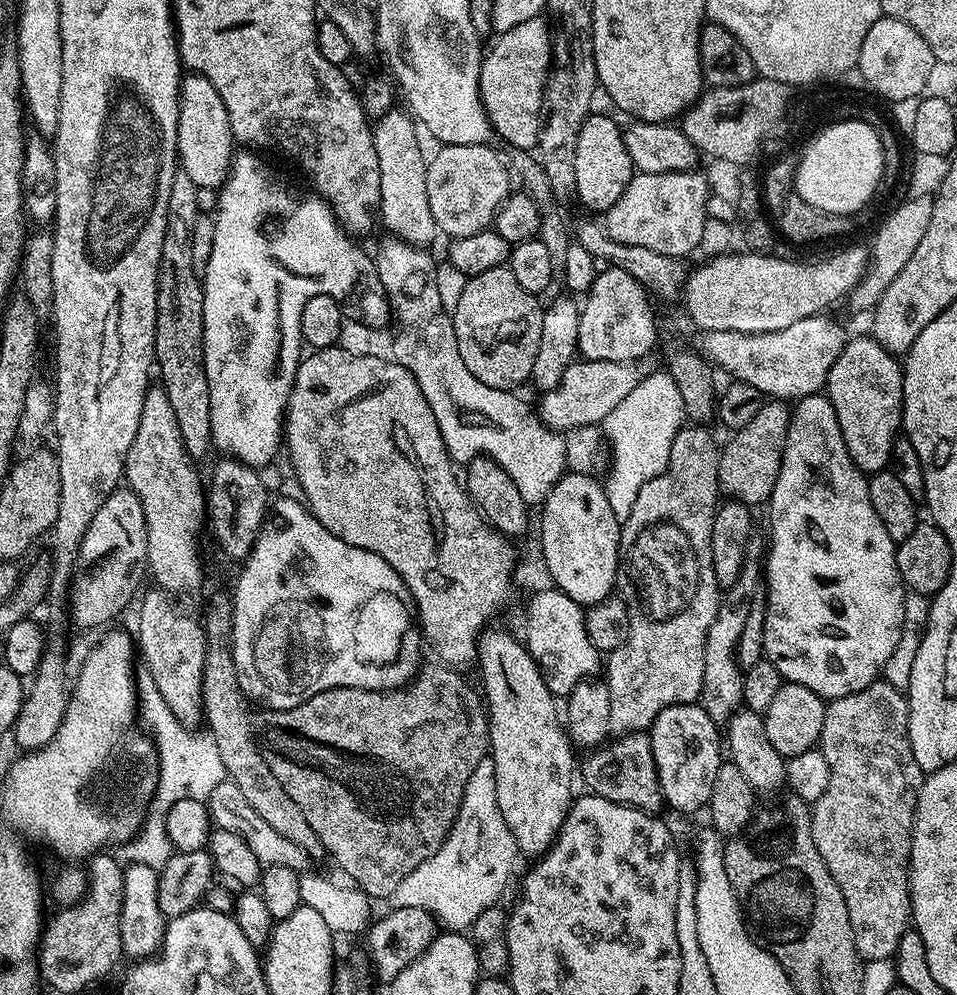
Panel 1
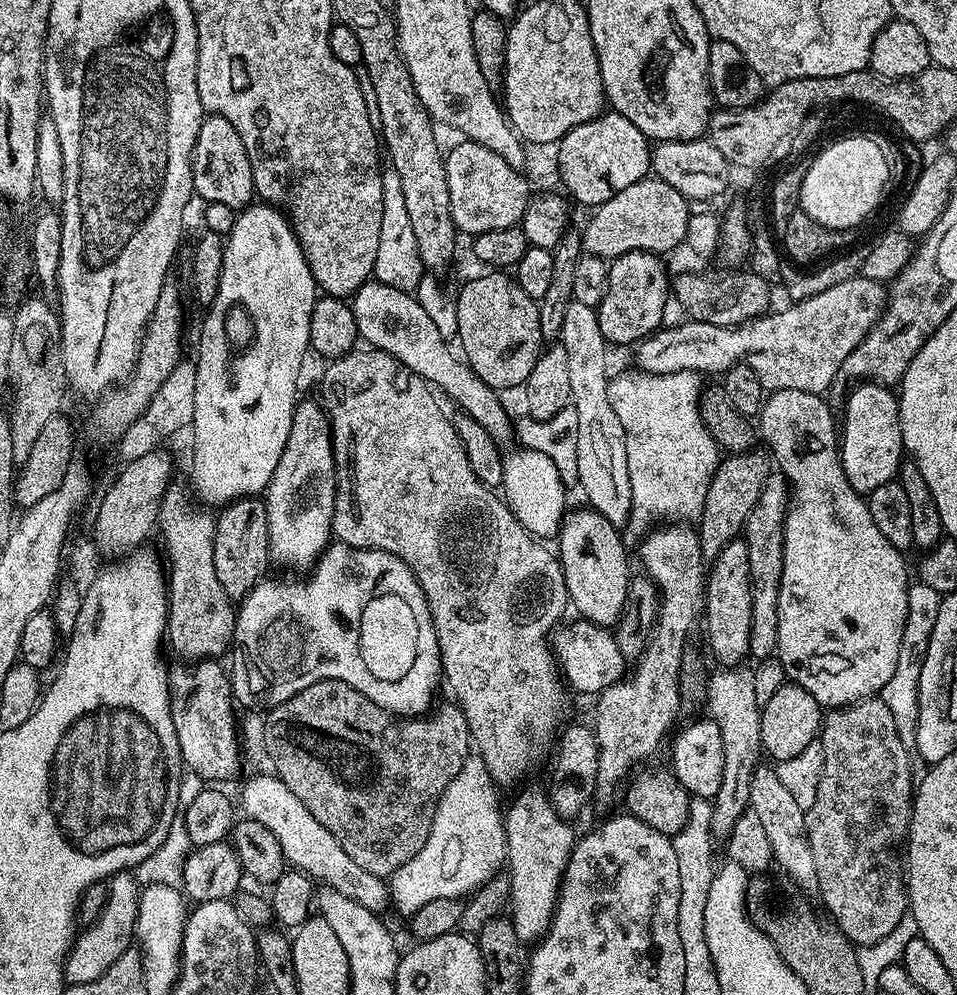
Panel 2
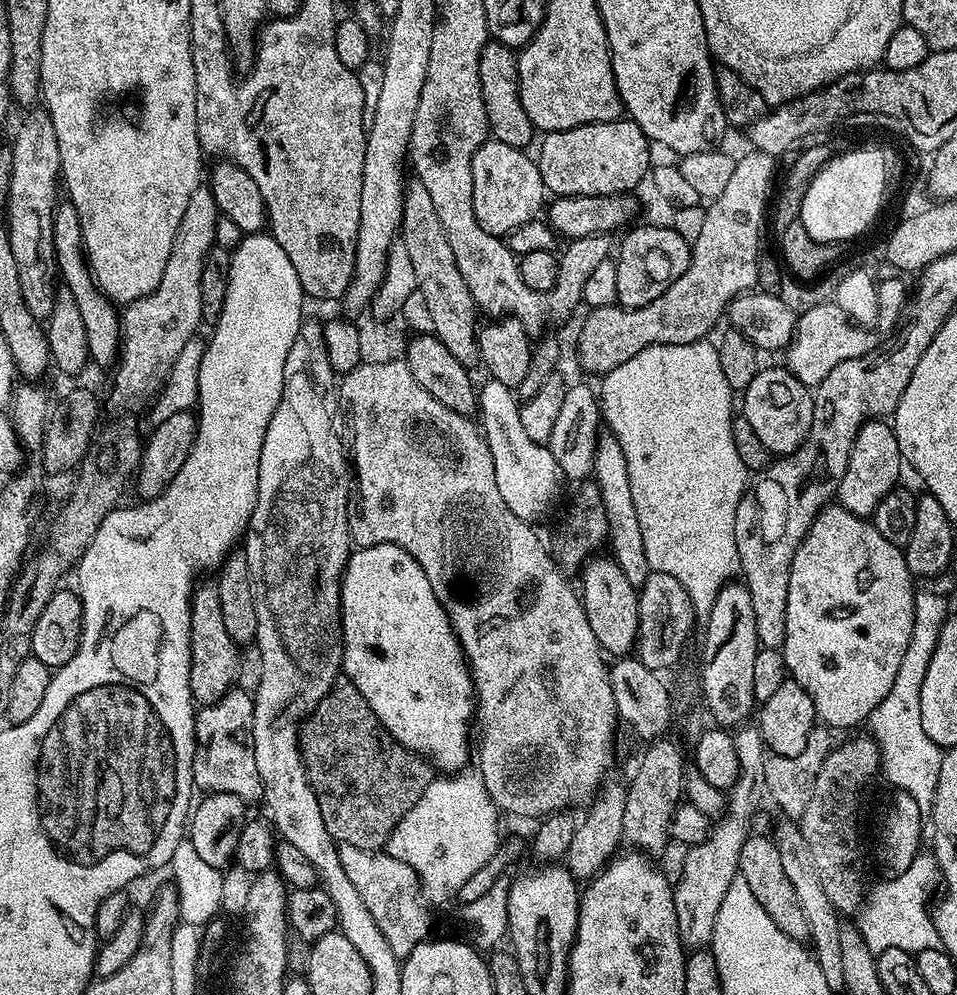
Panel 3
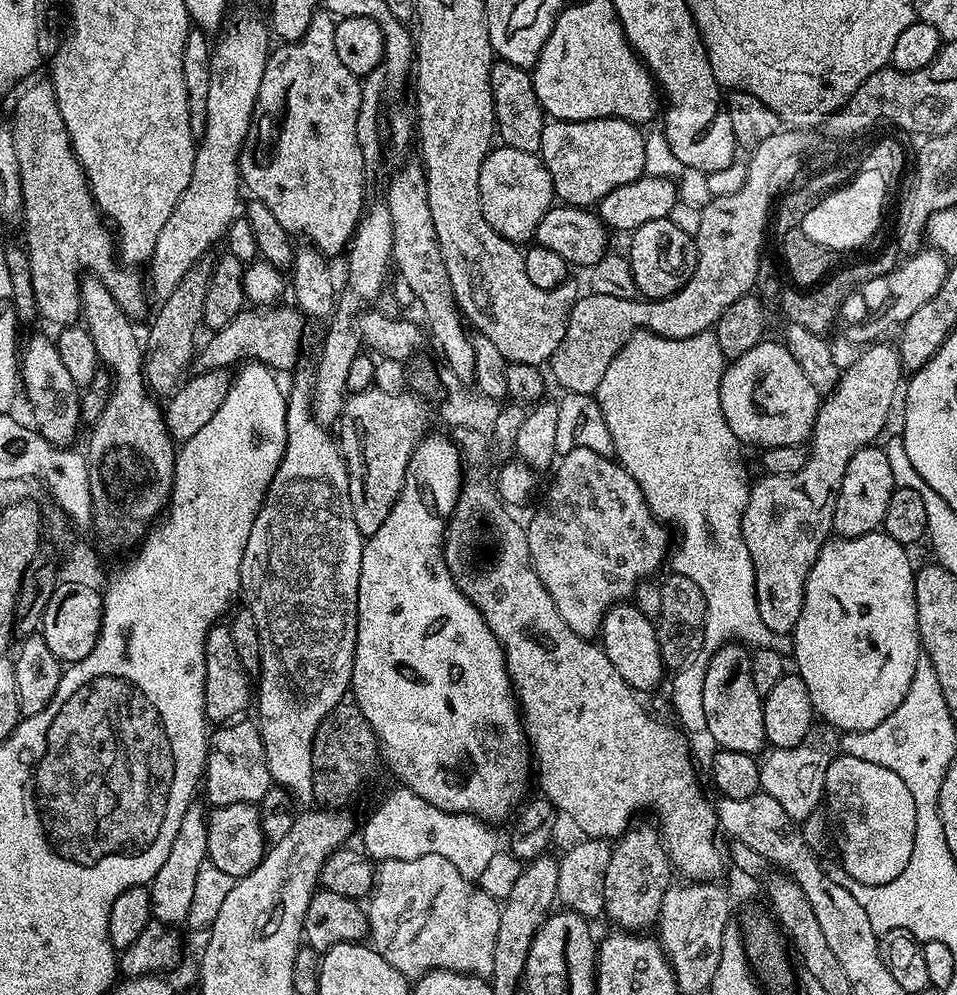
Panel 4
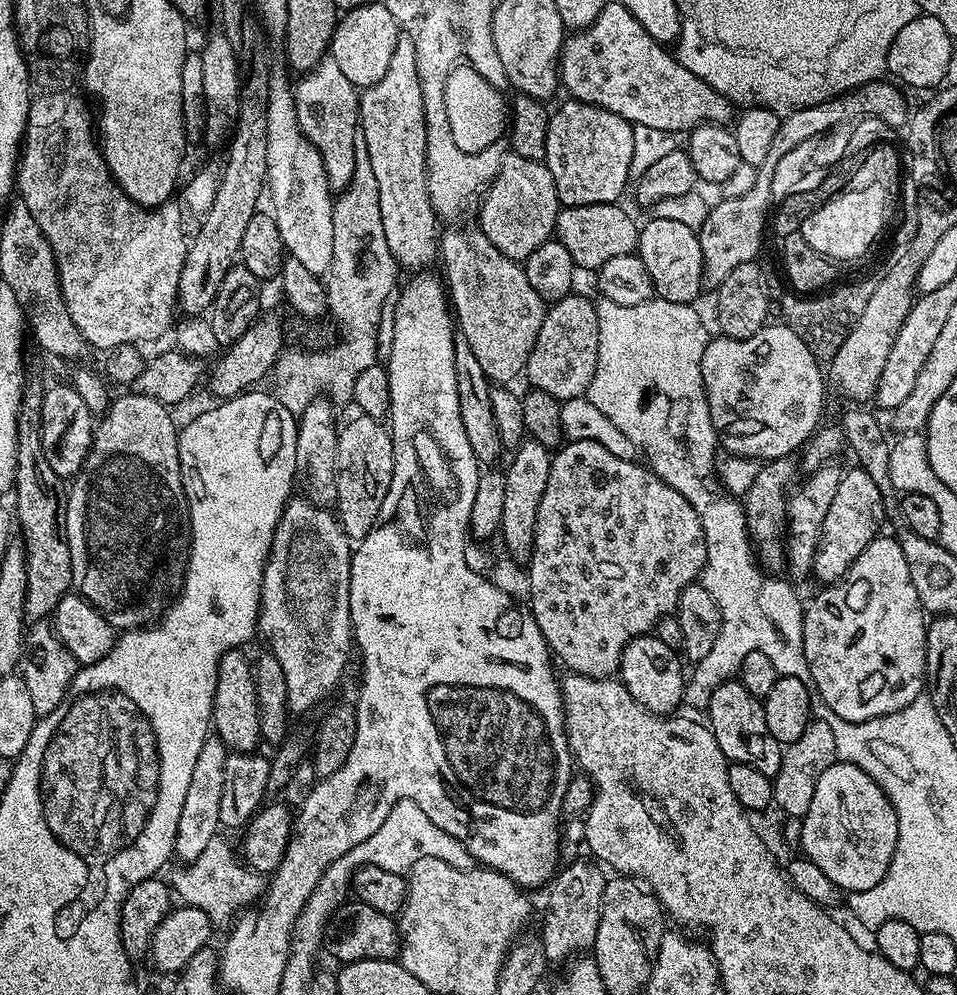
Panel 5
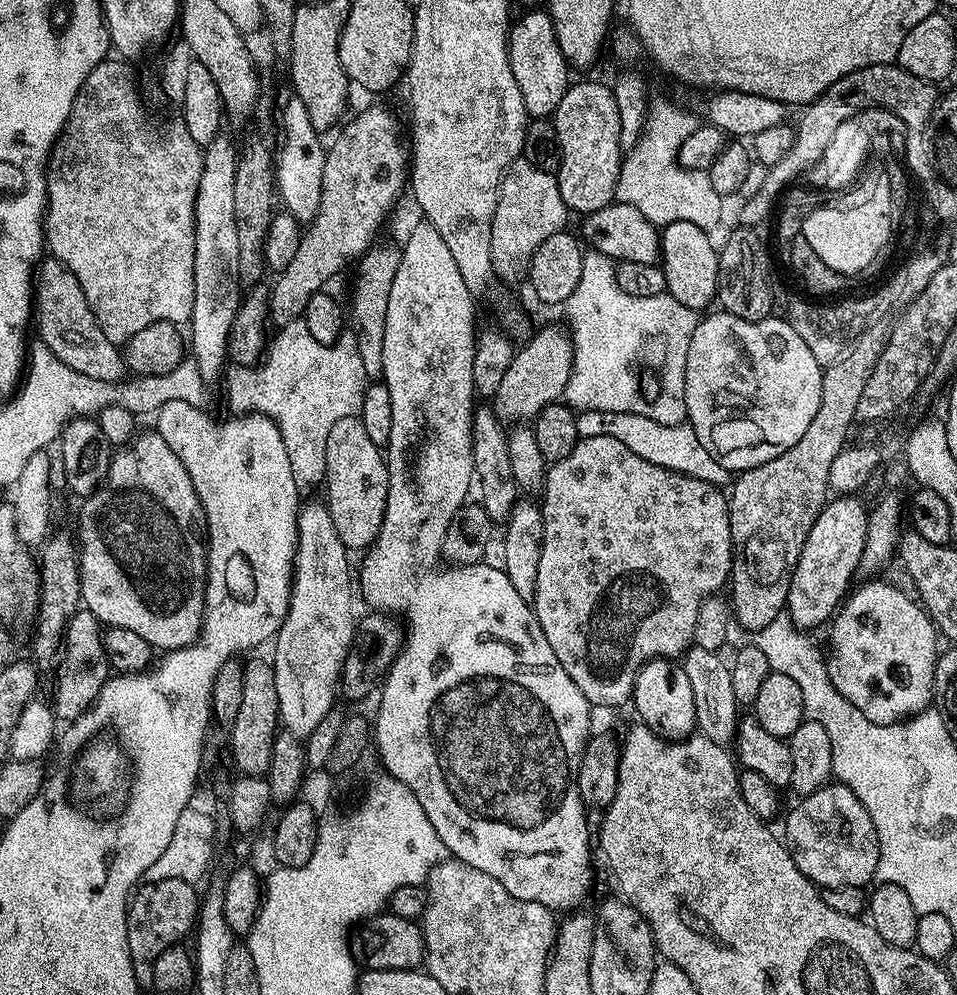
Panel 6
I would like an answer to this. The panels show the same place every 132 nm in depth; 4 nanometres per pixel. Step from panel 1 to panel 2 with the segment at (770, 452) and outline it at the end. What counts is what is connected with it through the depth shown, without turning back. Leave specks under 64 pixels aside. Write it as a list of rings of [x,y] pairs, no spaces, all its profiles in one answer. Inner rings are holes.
[[[756,448],[751,451],[733,453],[721,459],[715,476],[707,488],[706,502],[698,521],[697,536],[700,540],[703,562],[710,566],[717,560],[718,554],[731,540],[737,539],[748,520],[749,512],[762,492],[762,486],[772,474],[772,460],[765,452]]]

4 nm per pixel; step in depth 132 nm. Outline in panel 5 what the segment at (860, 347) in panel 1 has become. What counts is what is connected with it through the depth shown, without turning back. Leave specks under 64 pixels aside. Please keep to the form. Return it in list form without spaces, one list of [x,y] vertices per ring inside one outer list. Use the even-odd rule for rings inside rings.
[[[859,466],[845,471],[838,482],[838,491],[830,501],[830,510],[826,510],[826,518],[822,522],[820,541],[814,554],[811,575],[817,576],[821,585],[827,586],[842,579],[850,570],[850,566],[866,550],[871,540],[876,539],[879,526],[886,519],[884,499],[878,490],[878,482],[866,474]]]

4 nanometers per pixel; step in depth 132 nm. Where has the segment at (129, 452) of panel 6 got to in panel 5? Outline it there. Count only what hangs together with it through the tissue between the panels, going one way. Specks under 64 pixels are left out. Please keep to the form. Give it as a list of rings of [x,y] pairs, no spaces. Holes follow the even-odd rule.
[[[135,391],[129,395],[120,396],[117,400],[115,397],[109,403],[106,415],[95,425],[88,456],[81,466],[80,472],[75,475],[67,489],[68,505],[66,506],[66,534],[70,546],[70,562],[72,563],[72,578],[75,587],[78,589],[79,595],[83,596],[96,611],[103,614],[116,630],[135,630],[141,626],[151,625],[157,618],[163,617],[166,606],[171,605],[174,597],[184,587],[184,572],[188,569],[188,551],[192,545],[188,499],[184,493],[180,459],[178,458],[178,442],[180,441],[178,424],[172,421],[172,416],[168,413],[171,412],[169,405]]]

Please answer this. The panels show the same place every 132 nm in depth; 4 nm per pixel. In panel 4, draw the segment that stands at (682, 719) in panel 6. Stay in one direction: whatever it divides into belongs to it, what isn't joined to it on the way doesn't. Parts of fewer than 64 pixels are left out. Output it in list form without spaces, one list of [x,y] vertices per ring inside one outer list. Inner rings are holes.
[[[634,603],[614,604],[609,608],[604,615],[604,623],[600,625],[598,640],[606,658],[610,658],[614,670],[618,670],[629,688],[637,693],[645,694],[644,692],[650,691],[651,688],[658,687],[660,679],[666,675],[662,654],[658,650],[655,623],[642,614]]]

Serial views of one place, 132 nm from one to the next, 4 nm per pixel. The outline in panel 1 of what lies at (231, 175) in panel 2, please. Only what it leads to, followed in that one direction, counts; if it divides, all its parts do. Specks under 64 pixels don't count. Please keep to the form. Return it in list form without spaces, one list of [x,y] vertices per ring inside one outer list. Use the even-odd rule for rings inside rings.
[[[188,74],[180,81],[178,102],[178,138],[176,155],[179,171],[194,182],[196,188],[223,188],[232,169],[234,137],[226,102],[204,76]]]

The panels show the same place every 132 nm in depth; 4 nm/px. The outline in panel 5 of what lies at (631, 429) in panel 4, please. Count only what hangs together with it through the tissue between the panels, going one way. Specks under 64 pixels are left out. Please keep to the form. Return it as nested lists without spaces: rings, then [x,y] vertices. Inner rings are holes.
[[[600,298],[595,301],[595,306],[598,314],[598,364],[594,370],[594,378],[588,387],[586,398],[590,402],[594,402],[594,406],[598,406],[598,410],[602,410],[602,414],[606,414],[606,418],[610,418],[610,422],[614,422],[614,426],[618,426],[618,430],[622,430],[622,434],[626,434],[626,438],[630,438],[630,442],[634,442],[634,446],[642,453],[642,456],[645,456],[643,459],[646,461],[647,467],[651,468],[658,478],[662,478],[662,482],[666,482],[666,486],[678,490],[678,494],[682,494],[682,498],[686,498],[686,502],[690,502],[690,506],[694,506],[694,510],[702,522],[702,534],[706,538],[706,554],[708,557],[704,563],[702,582],[706,586],[706,590],[710,590],[710,598],[714,598],[714,602],[718,602],[720,633],[718,638],[714,638],[714,646],[711,648],[710,654],[706,654],[706,658],[702,658],[702,662],[698,662],[691,669],[684,686],[684,704],[687,707],[700,708],[700,710],[707,709],[712,690],[722,682],[733,679],[739,673],[742,658],[746,658],[746,654],[750,654],[750,650],[758,650],[760,653],[766,654],[766,658],[770,658],[770,662],[774,662],[774,670],[778,670],[780,676],[793,676],[801,680],[802,683],[811,685],[812,679],[810,678],[810,670],[806,662],[806,650],[804,649],[805,601],[803,599],[800,601],[799,594],[791,588],[793,585],[787,579],[784,579],[785,581],[767,580],[760,573],[760,568],[756,565],[757,553],[754,551],[753,541],[748,535],[748,523],[746,522],[743,503],[737,497],[731,496],[720,485],[720,481],[716,479],[718,433],[716,427],[712,424],[708,395],[704,393],[704,383],[702,382],[702,354],[706,350],[710,339],[710,333],[708,333],[707,326],[704,325],[703,318],[698,313],[692,312],[696,310],[686,310],[685,305],[666,302],[659,298],[642,302],[642,306],[618,306],[618,302],[610,302]]]

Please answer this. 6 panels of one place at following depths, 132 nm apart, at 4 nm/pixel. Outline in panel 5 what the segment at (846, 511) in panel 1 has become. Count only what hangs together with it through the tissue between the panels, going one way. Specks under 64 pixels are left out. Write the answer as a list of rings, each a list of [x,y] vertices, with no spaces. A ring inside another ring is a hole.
[[[783,322],[769,323],[758,330],[758,334],[745,340],[735,340],[723,334],[717,337],[717,340],[716,337],[709,339],[702,354],[702,382],[704,393],[708,395],[712,424],[720,435],[719,447],[725,452],[761,462],[779,460],[782,454],[800,450],[816,431],[824,412],[826,376],[821,361]],[[884,534],[877,535],[876,539],[868,543],[866,550],[862,550],[862,554],[858,554],[858,558],[852,563],[850,570],[842,579],[834,584],[821,587],[819,590],[821,592],[812,601],[810,599],[807,601],[804,610],[806,662],[812,679],[811,687],[818,699],[826,702],[826,706],[830,706],[830,710],[834,710],[834,714],[838,714],[838,718],[842,718],[846,722],[866,722],[879,716],[901,712],[906,706],[910,706],[910,702],[914,702],[914,698],[918,698],[926,688],[928,624],[926,623],[924,607],[922,607],[918,598],[918,590],[914,590],[914,582],[910,582],[910,566],[906,566],[906,554],[902,554],[899,539],[892,537],[891,540],[890,537],[884,536]]]

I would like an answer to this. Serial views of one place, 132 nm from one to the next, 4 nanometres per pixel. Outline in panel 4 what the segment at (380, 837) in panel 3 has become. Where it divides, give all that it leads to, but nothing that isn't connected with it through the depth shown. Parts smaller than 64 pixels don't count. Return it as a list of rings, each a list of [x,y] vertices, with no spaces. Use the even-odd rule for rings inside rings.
[[[345,698],[322,718],[312,743],[312,800],[317,805],[340,810],[352,800],[352,795],[368,780],[368,775],[376,768],[376,759],[382,753],[376,743],[370,722],[362,714],[355,700]]]

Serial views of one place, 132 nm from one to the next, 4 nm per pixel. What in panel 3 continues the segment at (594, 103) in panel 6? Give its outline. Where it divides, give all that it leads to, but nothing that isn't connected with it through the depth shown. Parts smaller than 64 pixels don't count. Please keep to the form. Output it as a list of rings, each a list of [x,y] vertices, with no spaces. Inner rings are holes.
[[[627,118],[602,122],[601,124],[583,124],[570,130],[549,132],[540,144],[538,163],[545,189],[553,197],[558,196],[617,196],[620,192],[631,193],[640,183],[645,183],[650,172],[648,148],[650,141],[643,130]]]

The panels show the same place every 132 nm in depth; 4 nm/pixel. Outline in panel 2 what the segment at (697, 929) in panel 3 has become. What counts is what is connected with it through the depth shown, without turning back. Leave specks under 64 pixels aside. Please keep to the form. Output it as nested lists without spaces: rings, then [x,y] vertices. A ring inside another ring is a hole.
[[[724,666],[721,672],[712,672],[708,678],[707,715],[718,726],[722,734],[722,786],[712,800],[712,835],[727,837],[735,820],[750,808],[750,782],[754,782],[754,770],[761,763],[760,709],[758,698],[754,698],[754,674],[752,668]]]

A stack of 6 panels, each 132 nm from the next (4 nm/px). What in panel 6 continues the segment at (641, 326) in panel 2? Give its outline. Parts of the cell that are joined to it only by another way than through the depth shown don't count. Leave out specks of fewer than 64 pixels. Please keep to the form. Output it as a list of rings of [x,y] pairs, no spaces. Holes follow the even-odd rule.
[[[670,222],[663,225],[660,233],[658,263],[666,278],[667,295],[687,308],[703,310],[708,303],[716,300],[720,254],[708,235],[705,229],[694,226],[694,222]]]

